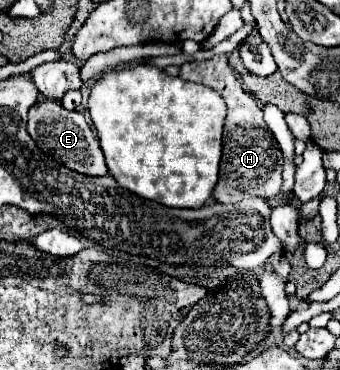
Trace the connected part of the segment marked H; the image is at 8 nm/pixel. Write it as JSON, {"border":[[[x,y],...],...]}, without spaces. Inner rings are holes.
{"border":[[[215,55],[207,61],[189,61],[181,65],[179,77],[183,81],[203,83],[215,89],[227,103],[227,119],[223,131],[223,159],[219,169],[219,183],[213,191],[213,197],[219,203],[239,203],[247,197],[263,197],[275,199],[281,191],[281,165],[283,155],[269,131],[267,123],[263,121],[263,113],[257,101],[243,89],[241,81],[235,77],[233,69],[229,67],[227,55]]]}

